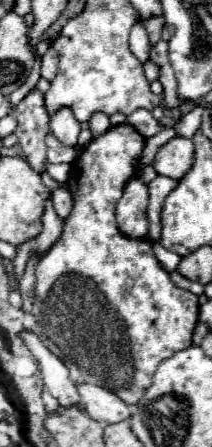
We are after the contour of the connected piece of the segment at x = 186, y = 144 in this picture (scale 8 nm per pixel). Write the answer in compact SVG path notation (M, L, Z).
M182 136L164 144L152 162L158 174L174 180L180 180L192 168L192 164L194 164L194 144L190 138Z

